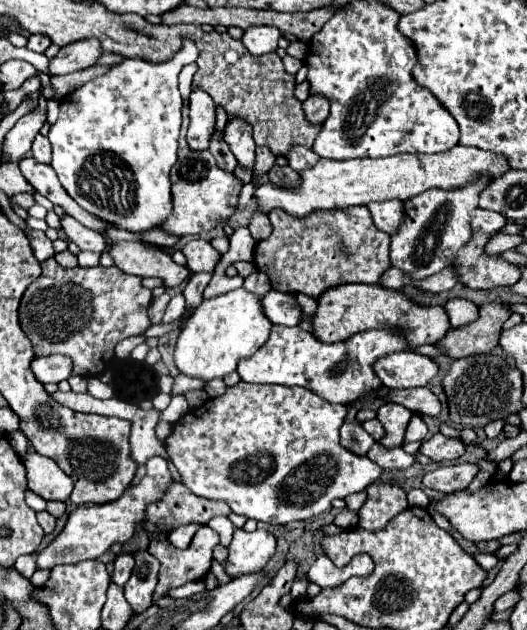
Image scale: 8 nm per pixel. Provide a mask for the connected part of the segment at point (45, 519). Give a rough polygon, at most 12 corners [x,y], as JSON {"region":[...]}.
{"region":[[47,510],[37,512],[37,522],[45,534],[55,528],[55,516]]}

